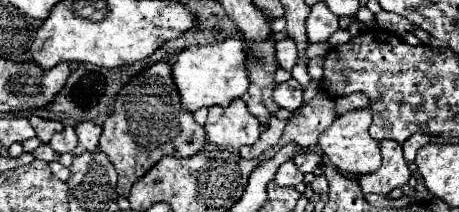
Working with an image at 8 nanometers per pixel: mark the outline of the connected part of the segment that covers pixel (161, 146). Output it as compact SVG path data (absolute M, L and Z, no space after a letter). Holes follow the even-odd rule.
M158 61L138 71L116 95L112 109L114 111L106 117L102 125L98 147L110 157L118 173L120 195L128 195L132 183L138 181L162 157L190 157L204 149L206 131L194 121L194 115L184 109L168 61ZM120 99L122 107L118 107Z

